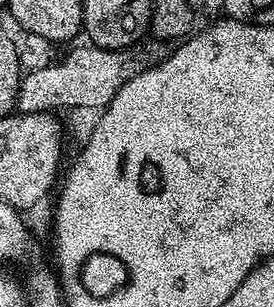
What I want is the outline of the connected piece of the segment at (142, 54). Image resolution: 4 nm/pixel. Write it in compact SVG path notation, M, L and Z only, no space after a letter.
M163 40L150 41L123 50L103 49L92 44L73 49L61 62L41 66L20 79L16 109L22 114L53 112L57 108L104 109L113 96L117 96L117 92L121 92L121 88L133 80L133 76L167 58L168 43Z

